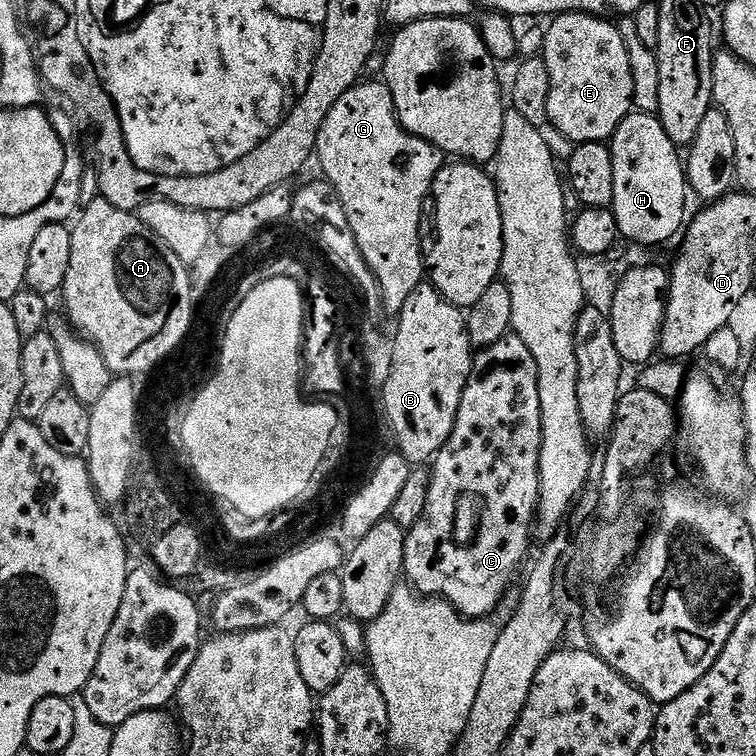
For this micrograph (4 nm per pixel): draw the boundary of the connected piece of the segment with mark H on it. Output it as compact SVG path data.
M635 110L629 112L612 135L610 147L614 158L614 198L611 210L616 215L620 236L633 240L636 244L664 244L672 239L675 241L686 224L684 211L688 208L690 189L681 149L670 138L670 134L666 134L659 115Z

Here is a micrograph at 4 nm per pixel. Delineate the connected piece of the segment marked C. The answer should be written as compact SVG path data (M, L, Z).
M515 334L503 336L494 346L479 349L472 362L472 373L466 382L462 402L458 406L458 418L450 438L441 446L431 461L432 477L428 480L428 497L424 500L424 517L413 528L407 529L404 538L404 574L403 579L415 588L421 596L443 598L452 604L457 612L469 618L488 618L499 608L504 597L509 595L512 579L520 567L525 567L524 559L528 556L528 547L534 544L534 525L536 508L540 505L540 487L538 486L538 454L542 450L542 406L538 402L538 366L530 346L522 342Z

